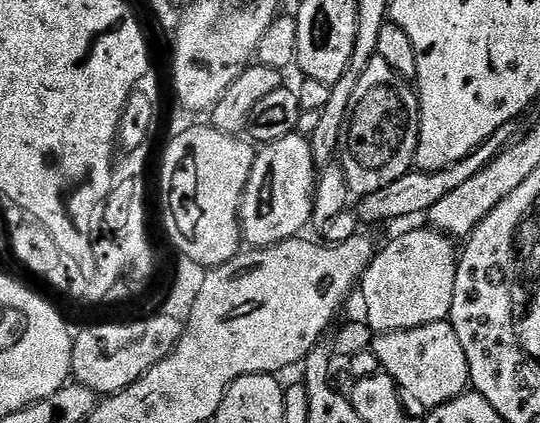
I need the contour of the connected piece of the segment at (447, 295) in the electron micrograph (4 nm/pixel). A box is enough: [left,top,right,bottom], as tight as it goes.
[362,228,459,334]

